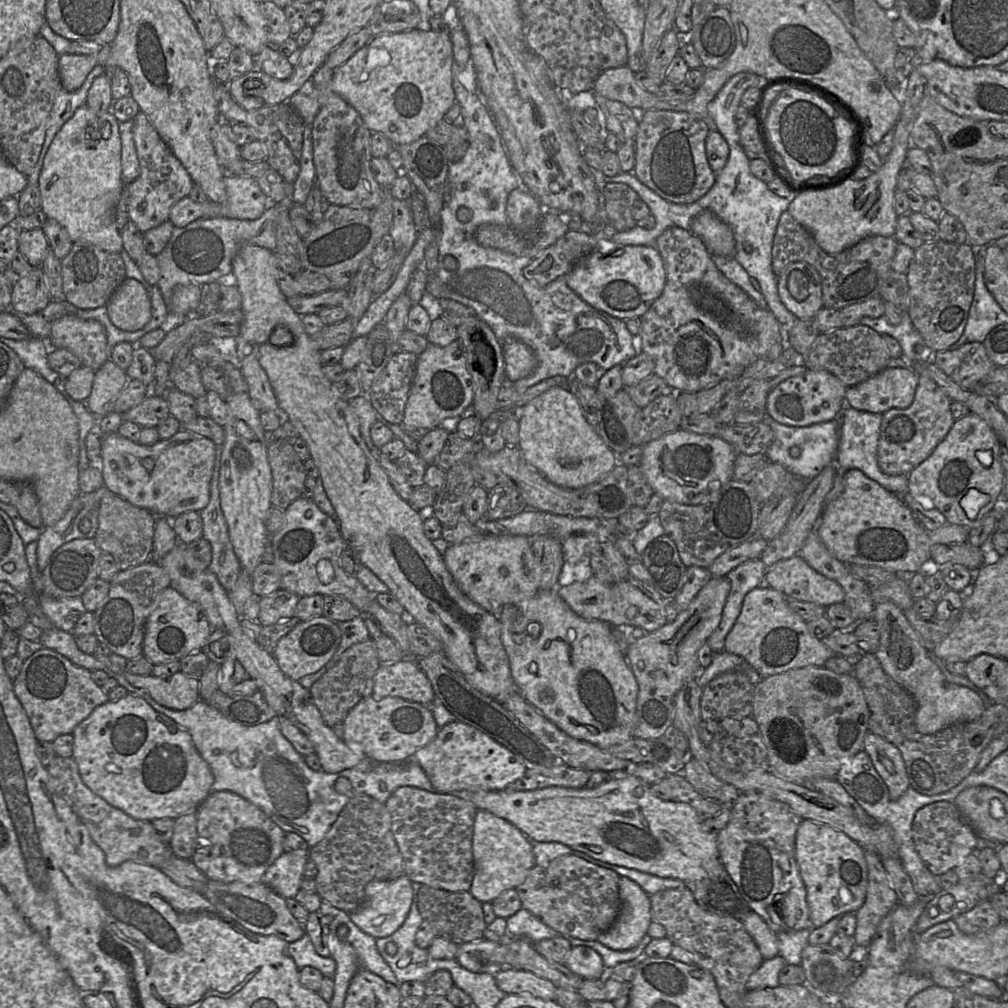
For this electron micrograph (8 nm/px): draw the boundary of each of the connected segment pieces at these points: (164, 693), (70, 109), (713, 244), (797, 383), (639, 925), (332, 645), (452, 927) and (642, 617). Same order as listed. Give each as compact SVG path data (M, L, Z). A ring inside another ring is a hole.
M181 671L167 678L124 672L124 678L134 687L146 691L158 704L170 709L185 710L200 699L199 679Z
M96 65L78 90L68 92L63 88L59 89L55 96L50 116L46 124L45 139L39 158L30 175L26 176L29 185L38 184L38 178L43 166L44 157L56 133L60 130L63 124L74 115L77 108L86 104L88 91L93 80L104 73L105 67L102 65Z
M704 210L694 218L690 231L705 244L711 255L733 257L735 239L731 228L714 213Z
M807 369L772 388L767 395L766 413L775 421L789 426L809 426L832 420L843 406L847 387L826 370Z
M621 876L618 881L621 908L611 927L597 941L606 947L625 951L636 947L651 924L651 901L635 881Z
M316 616L300 621L292 630L279 639L273 656L281 671L294 681L313 674L322 668L333 656L341 639L341 631L335 621Z
M421 885L417 891L417 908L423 920L436 924L438 937L443 937L458 946L484 938L487 925L484 921L482 903L469 891L449 892Z
M592 576L583 582L558 585L556 591L578 616L587 620L600 620L612 627L631 625L651 632L668 622L663 607L633 585L629 579L615 584L605 584Z

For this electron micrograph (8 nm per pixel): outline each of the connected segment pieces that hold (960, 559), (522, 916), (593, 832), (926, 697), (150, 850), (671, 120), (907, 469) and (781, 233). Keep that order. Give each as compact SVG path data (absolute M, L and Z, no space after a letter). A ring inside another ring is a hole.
M967 542L960 544L934 544L930 548L930 559L938 565L960 564L968 569L979 569L983 565L983 552Z
M523 907L512 916L506 918L506 921L505 939L525 938L534 943L559 935L557 931L544 924Z
M618 770L615 772L619 773L609 773L611 774L611 778L604 780L592 788L574 789L552 786L530 791L509 791L507 789L495 791L463 790L453 792L451 794L469 800L478 810L484 810L493 813L494 815L507 820L517 829L523 832L528 837L528 839L531 840L531 842L558 842L574 850L584 852L595 859L608 862L610 864L616 864L618 866L635 869L661 878L674 878L682 880L683 882L696 882L705 878L712 870L712 863L719 859L717 833L702 830L697 811L688 803L664 801L652 793L650 788L651 785L646 784L644 781L634 776L633 774L627 774L625 770Z
M894 603L875 604L873 619L880 630L879 645L874 654L885 673L914 698L917 705L915 725L921 734L935 734L953 724L974 721L982 715L986 705L979 694L946 679L930 658L917 632Z
M55 756L45 767L54 782L57 793L86 826L92 840L104 852L106 863L109 866L132 860L160 869L166 860L175 856L169 845L160 840L151 821L133 819L94 794L83 783L78 766L72 757Z
M645 110L634 140L633 174L642 184L668 202L690 204L697 201L709 191L716 178L706 157L707 135L706 122L695 114Z
M919 375L913 402L907 408L892 408L882 414L877 461L888 475L908 475L927 459L945 438L955 419L950 411L952 400L926 375Z
M787 210L781 214L774 235L772 269L778 277L790 263L802 261L812 265L821 277L823 306L840 310L854 303L879 297L884 281L892 270L897 243L894 236L871 236L838 254L827 254Z

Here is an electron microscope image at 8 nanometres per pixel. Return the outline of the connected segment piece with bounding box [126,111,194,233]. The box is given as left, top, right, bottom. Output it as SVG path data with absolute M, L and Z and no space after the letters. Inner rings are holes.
M139 111L132 119L132 134L139 161L139 175L126 185L128 214L141 233L169 219L171 207L189 195L193 181L182 163L162 140L147 115Z

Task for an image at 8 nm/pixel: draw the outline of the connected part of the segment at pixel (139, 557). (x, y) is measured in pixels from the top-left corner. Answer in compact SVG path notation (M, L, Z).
M110 491L105 492L98 508L98 528L94 540L102 551L113 556L120 570L138 566L150 560L157 517L138 508Z

